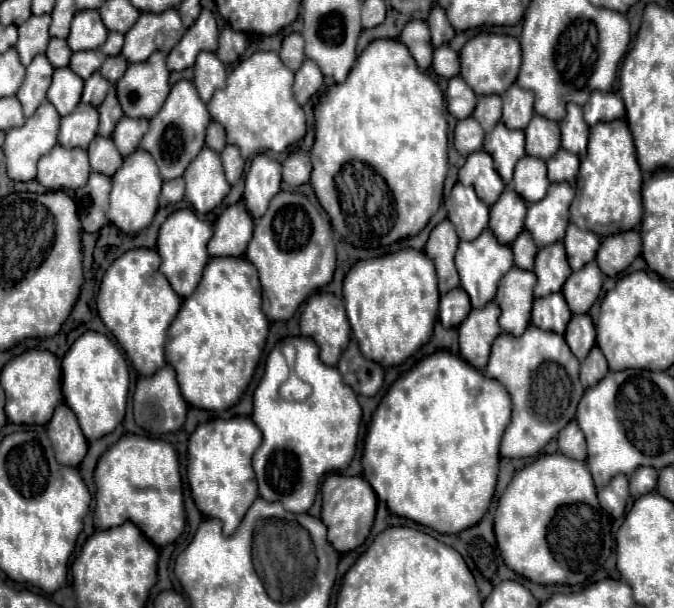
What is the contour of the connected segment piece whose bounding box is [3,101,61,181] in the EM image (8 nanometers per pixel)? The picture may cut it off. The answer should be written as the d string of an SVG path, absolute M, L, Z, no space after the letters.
M45 101L35 113L33 117L29 117L25 121L23 127L19 129L9 129L7 137L5 137L5 145L3 145L3 153L5 153L5 161L7 161L7 175L15 181L31 181L35 179L35 169L37 169L37 161L41 155L49 153L53 149L53 145L57 143L57 133L59 133L59 113L57 109Z

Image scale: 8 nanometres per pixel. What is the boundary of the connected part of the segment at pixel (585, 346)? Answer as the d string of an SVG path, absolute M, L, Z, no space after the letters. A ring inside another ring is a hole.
M573 315L567 331L565 331L565 341L571 347L571 351L575 353L575 357L579 361L583 361L583 357L587 357L589 349L595 345L595 327L589 315Z

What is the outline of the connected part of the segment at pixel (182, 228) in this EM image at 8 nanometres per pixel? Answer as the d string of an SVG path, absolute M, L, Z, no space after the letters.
M177 209L171 213L165 223L159 229L157 239L157 253L161 255L161 269L171 287L177 295L191 295L195 291L195 285L199 283L199 277L203 273L203 265L209 261L207 253L207 241L211 239L213 229L201 221L191 209Z

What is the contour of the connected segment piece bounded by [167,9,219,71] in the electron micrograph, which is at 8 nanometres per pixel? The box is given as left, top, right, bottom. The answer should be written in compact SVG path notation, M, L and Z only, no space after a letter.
M203 9L197 21L187 29L183 41L171 49L167 55L167 69L169 71L183 71L195 65L195 59L201 51L215 51L217 49L217 23L211 11Z

